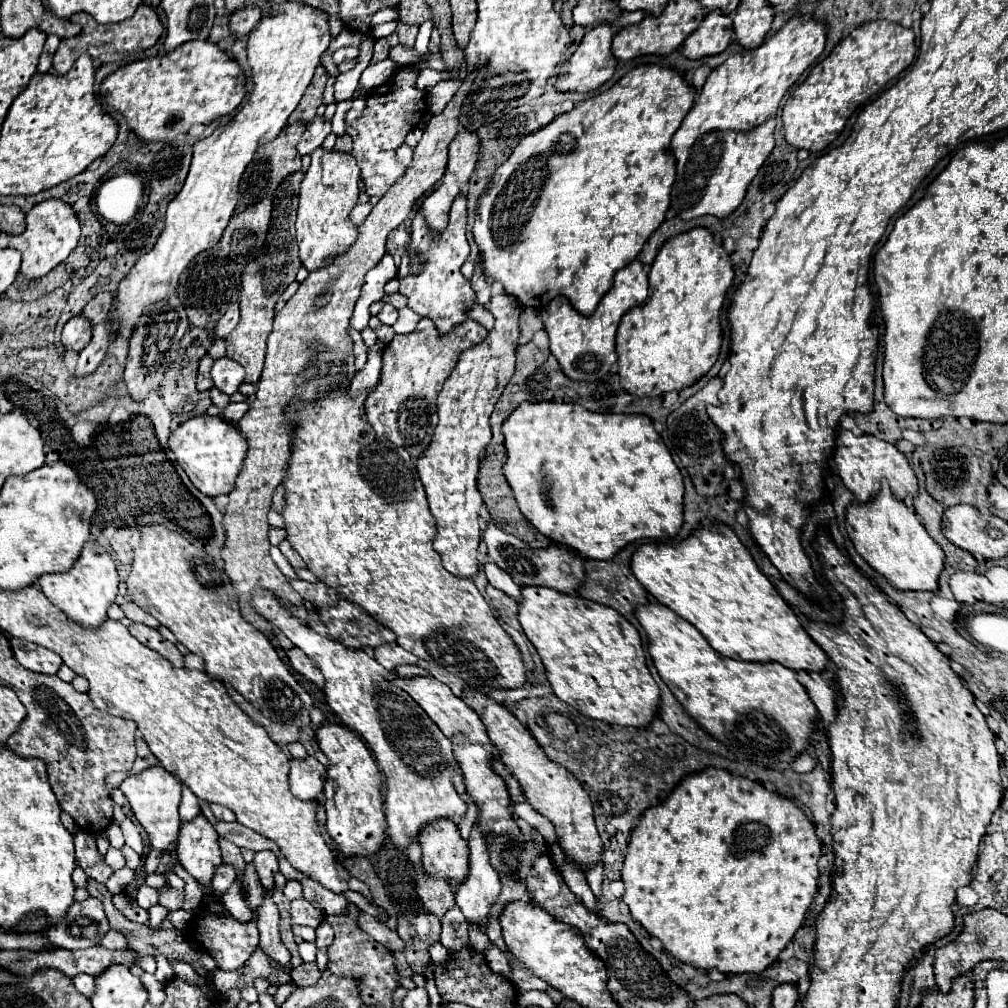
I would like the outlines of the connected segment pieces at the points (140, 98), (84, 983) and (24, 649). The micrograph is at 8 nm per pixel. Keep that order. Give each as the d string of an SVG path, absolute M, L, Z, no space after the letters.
M190 41L166 55L128 63L102 81L100 89L106 105L118 109L130 129L150 141L176 139L194 123L212 123L232 113L246 97L246 75L226 51L210 41Z
M76 975L72 981L74 981L74 987L76 987L82 995L90 997L90 995L94 993L94 977L92 977L92 975Z
M10 637L10 645L12 645L14 657L18 659L18 663L22 667L26 667L28 671L44 673L44 675L56 675L60 665L62 665L62 659L58 657L58 653L54 653L46 647L40 647L36 643L30 643L26 639Z

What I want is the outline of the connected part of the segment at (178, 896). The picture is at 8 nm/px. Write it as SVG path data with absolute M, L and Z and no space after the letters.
M168 889L166 893L160 895L160 905L164 905L168 911L180 909L182 901L184 901L184 891L182 889Z

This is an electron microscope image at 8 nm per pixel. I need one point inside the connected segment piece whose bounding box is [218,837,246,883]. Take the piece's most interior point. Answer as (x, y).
(231, 854)

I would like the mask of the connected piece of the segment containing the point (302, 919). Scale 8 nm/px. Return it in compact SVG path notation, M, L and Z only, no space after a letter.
M296 899L290 905L290 915L294 925L308 925L308 927L318 927L320 921L324 919L322 911L318 911L314 905L310 905L306 899Z

